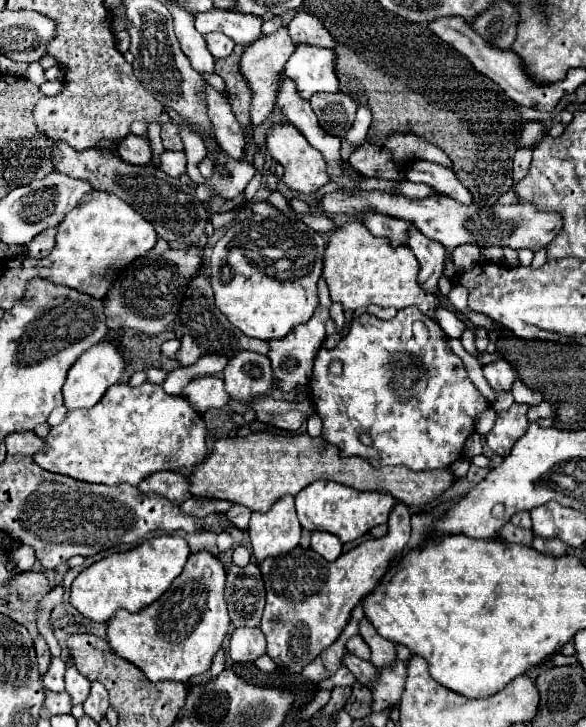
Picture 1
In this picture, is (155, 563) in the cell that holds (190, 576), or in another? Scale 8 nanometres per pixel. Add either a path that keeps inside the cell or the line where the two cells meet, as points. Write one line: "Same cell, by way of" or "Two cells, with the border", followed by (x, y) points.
Two cells, with the border (107, 624), (115, 617), (115, 613), (118, 610), (136, 613), (157, 601), (181, 574), (192, 552)

